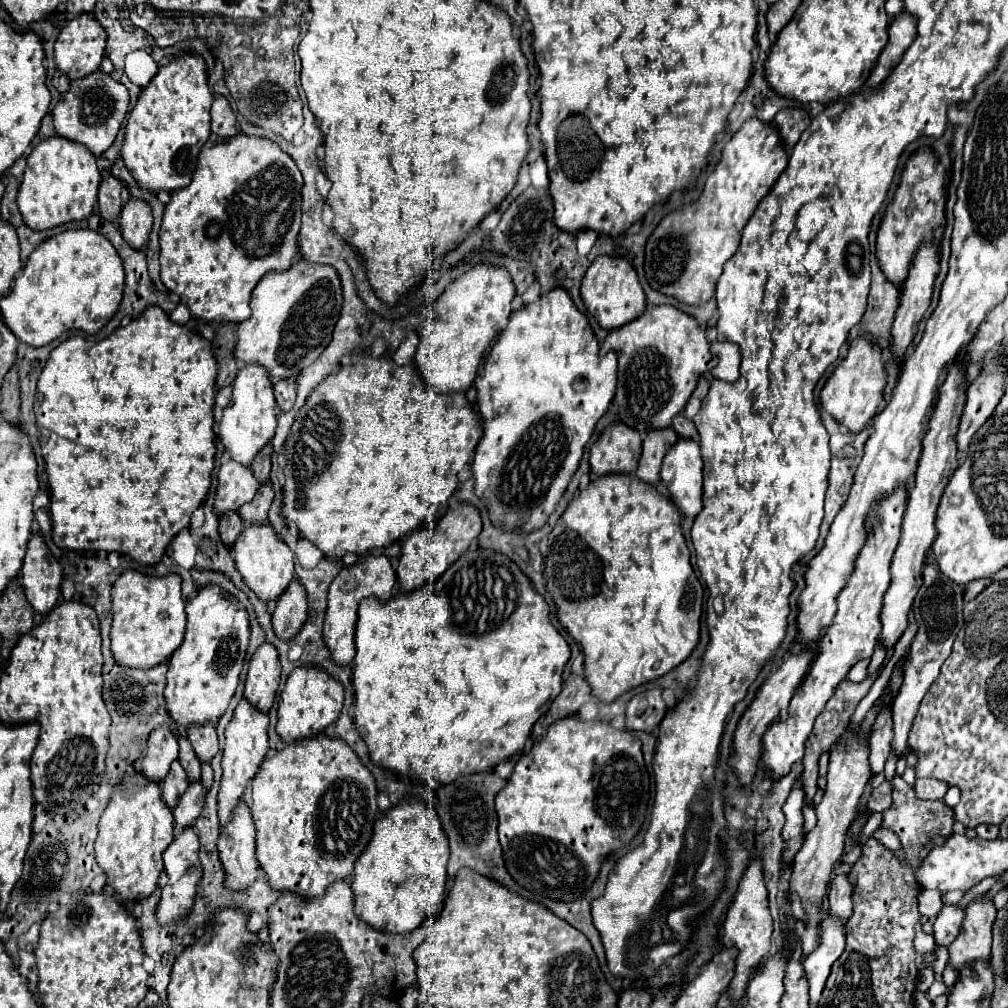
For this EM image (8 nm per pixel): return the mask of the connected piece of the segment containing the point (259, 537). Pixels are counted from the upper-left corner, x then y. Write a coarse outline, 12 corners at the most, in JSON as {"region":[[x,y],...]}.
{"region":[[245,525],[233,561],[247,587],[277,601],[293,551],[269,525]]}

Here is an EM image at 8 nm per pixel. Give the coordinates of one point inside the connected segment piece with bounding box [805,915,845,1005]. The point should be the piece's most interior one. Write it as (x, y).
(831, 931)

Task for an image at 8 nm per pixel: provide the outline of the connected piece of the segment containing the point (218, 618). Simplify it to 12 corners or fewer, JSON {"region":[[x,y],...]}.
{"region":[[221,587],[187,601],[165,707],[177,729],[217,723],[239,685],[245,607]]}

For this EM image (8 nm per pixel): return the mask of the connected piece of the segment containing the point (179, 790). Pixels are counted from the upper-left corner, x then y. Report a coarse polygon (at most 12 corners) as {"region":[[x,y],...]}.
{"region":[[173,761],[171,773],[161,783],[163,801],[175,809],[179,797],[189,787],[179,761]]}

